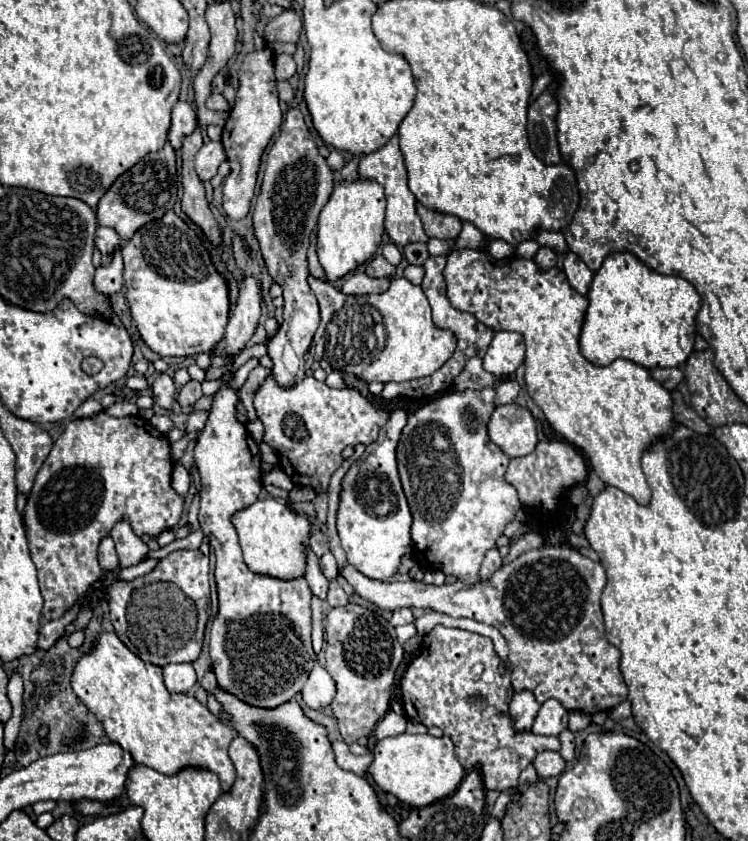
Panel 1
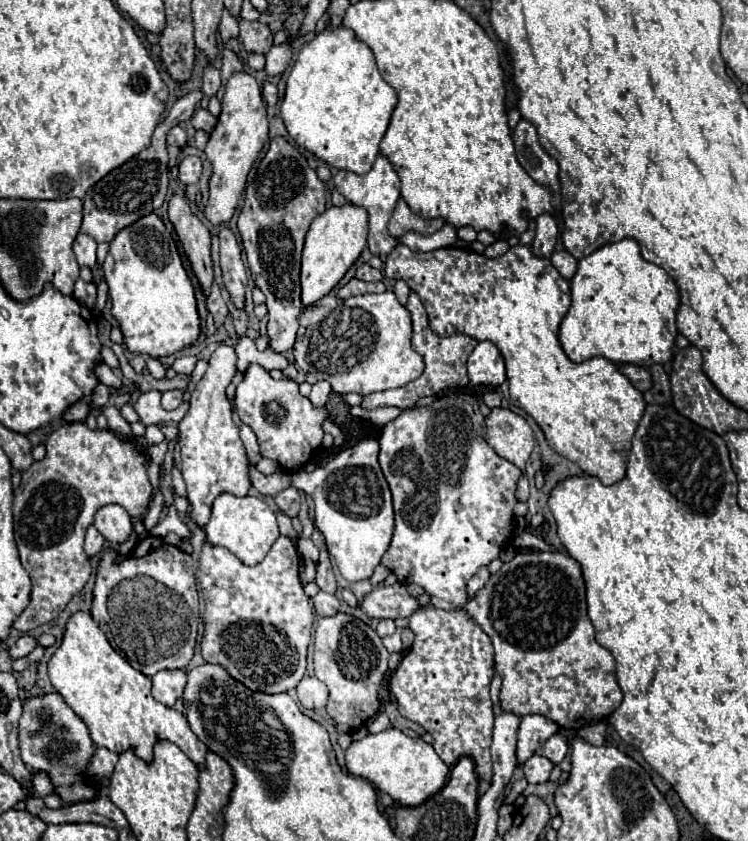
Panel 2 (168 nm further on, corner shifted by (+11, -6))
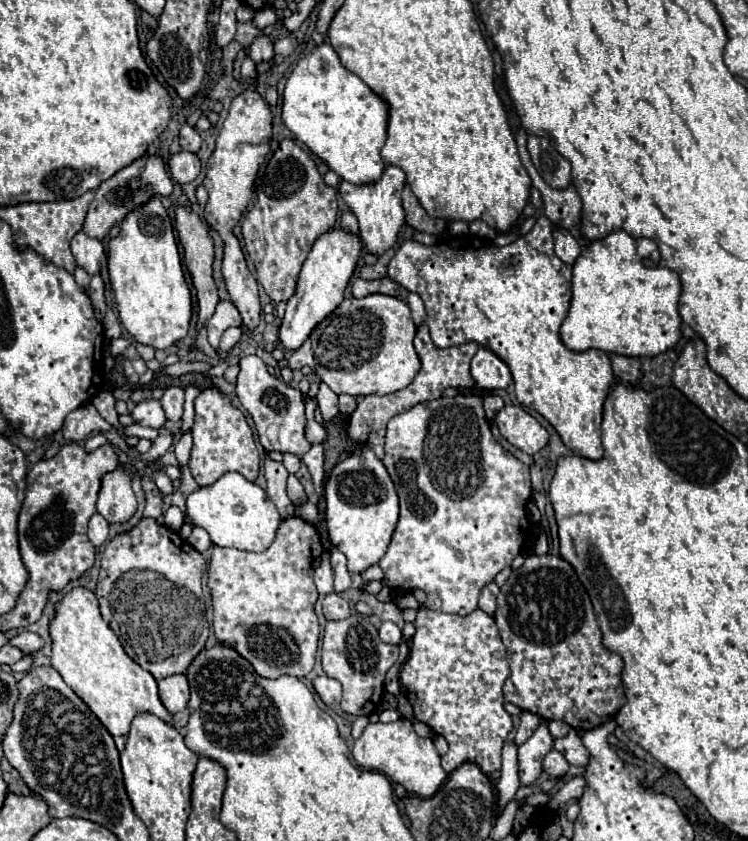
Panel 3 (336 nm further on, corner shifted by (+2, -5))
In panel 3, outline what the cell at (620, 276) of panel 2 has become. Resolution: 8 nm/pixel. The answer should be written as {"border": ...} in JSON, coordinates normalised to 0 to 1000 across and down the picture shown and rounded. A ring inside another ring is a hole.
{"border":[[[824,273],[810,283],[778,293],[778,300],[765,316],[762,369],[749,388],[749,402],[762,416],[778,419],[797,414],[832,423],[877,423],[906,407],[912,400],[912,378],[906,373],[906,357],[912,350],[909,331],[896,319],[864,319],[858,309],[874,300],[880,300],[880,293],[872,285],[850,285],[834,273]]]}

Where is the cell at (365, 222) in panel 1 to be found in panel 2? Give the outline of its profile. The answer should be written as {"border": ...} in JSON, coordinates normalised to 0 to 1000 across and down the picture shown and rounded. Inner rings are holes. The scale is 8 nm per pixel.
{"border":[[[461,241],[453,246],[440,246],[429,256],[424,256],[410,275],[405,313],[402,313],[402,358],[405,363],[418,363],[432,351],[437,351],[467,322],[467,317],[477,310],[483,298],[491,291],[493,279],[493,260],[488,246]]]}

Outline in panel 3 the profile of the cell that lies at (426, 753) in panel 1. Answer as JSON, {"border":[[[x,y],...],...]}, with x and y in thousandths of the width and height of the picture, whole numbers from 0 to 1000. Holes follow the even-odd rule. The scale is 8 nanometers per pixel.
{"border":[[[535,854],[521,861],[495,859],[487,866],[484,875],[473,882],[471,899],[484,913],[516,920],[524,930],[537,932],[548,944],[561,949],[575,949],[596,927],[596,918],[588,911],[588,897],[583,894],[578,880],[561,878],[553,870],[551,859],[543,854]]]}

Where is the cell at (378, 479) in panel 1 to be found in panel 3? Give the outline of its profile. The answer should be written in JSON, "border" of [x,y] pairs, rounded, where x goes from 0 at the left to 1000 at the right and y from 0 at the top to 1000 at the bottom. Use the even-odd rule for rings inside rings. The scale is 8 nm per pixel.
{"border":[[[497,535],[473,540],[447,554],[433,585],[439,637],[441,644],[465,663],[465,678],[481,683],[492,673],[505,671],[516,659],[532,621],[532,587],[513,552]]]}

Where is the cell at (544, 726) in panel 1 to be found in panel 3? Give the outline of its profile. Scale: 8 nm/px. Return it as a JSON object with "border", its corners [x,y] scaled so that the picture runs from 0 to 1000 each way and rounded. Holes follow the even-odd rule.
{"border":[[[725,856],[719,868],[693,887],[693,923],[698,935],[709,935],[719,927],[719,923],[725,920],[725,901],[738,892],[738,885],[741,878],[730,866],[730,856]]]}

